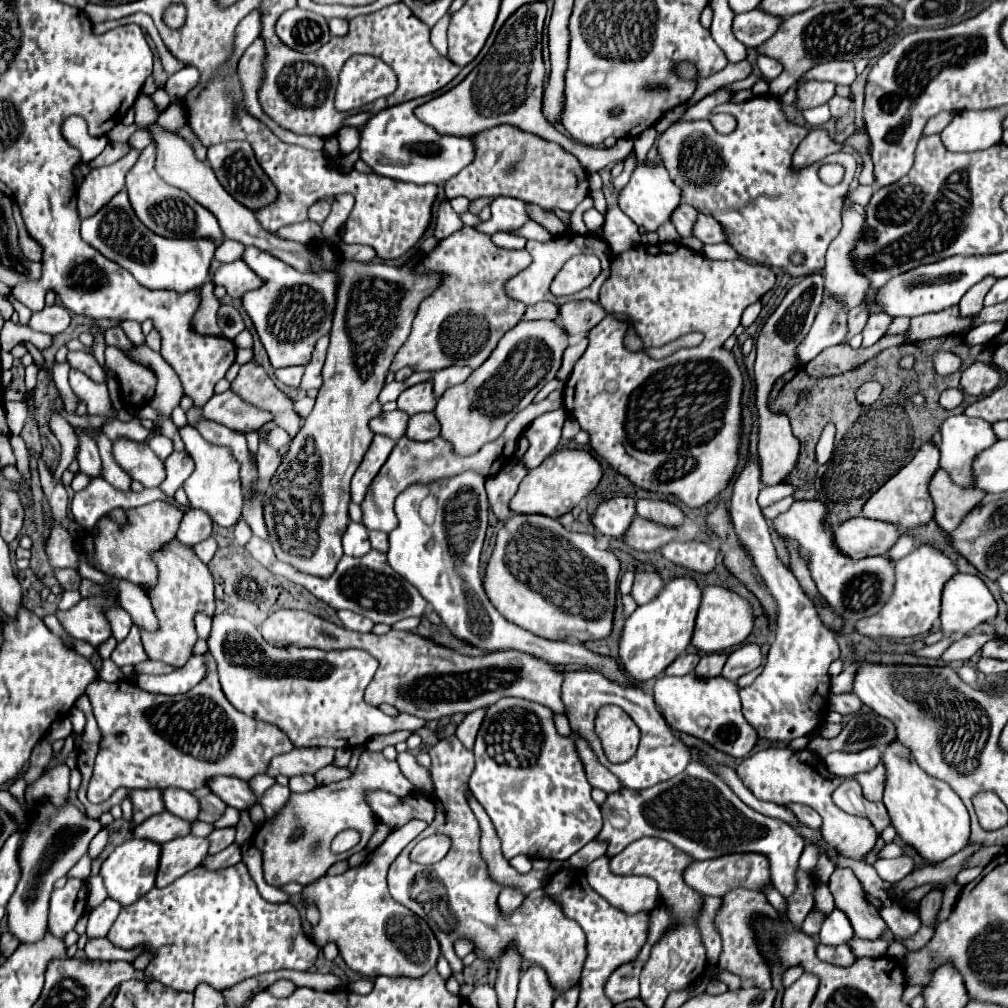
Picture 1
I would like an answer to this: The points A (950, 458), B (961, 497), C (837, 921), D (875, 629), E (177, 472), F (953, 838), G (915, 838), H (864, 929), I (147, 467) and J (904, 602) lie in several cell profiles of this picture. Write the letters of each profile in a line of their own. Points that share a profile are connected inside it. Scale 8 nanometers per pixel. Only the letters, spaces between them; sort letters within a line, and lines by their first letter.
A
B
C
D J
E
F G
H
I

